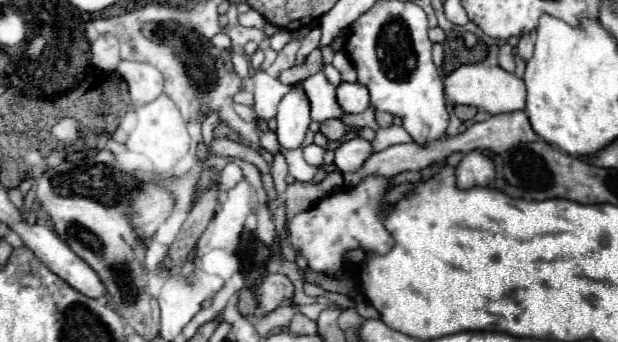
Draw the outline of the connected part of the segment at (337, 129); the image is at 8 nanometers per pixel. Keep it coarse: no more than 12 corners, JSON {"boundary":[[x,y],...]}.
{"boundary":[[340,119],[320,123],[320,133],[328,141],[338,141],[348,127]]}

